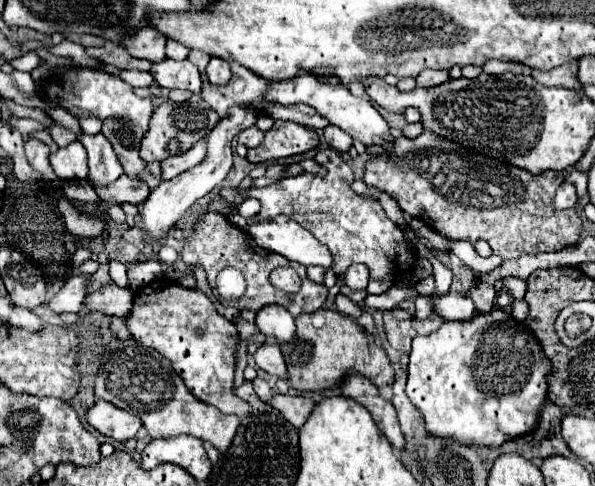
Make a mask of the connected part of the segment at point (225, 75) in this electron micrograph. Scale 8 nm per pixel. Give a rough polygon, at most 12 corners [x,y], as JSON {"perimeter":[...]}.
{"perimeter":[[211,57],[207,77],[213,85],[231,79],[229,63]]}

